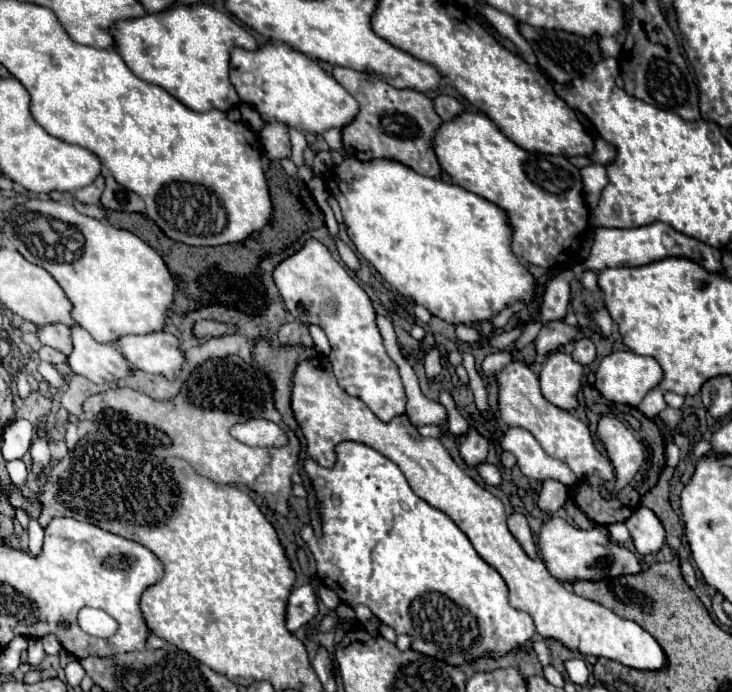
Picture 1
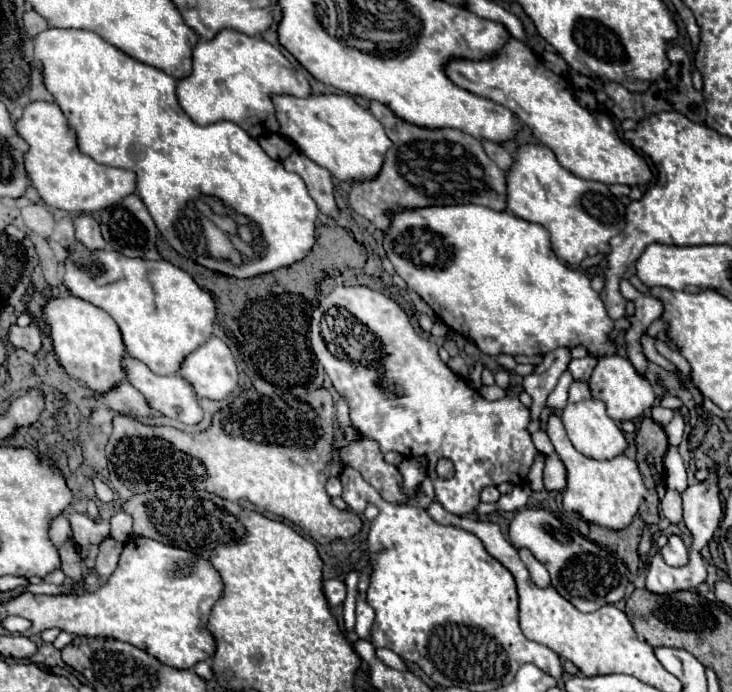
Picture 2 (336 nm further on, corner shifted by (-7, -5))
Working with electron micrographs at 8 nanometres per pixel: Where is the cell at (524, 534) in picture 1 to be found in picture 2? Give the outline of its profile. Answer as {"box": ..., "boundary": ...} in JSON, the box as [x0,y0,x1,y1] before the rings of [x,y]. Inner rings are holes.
{"box":[519,548,549,588],"boundary":[[[527,548],[519,550],[519,556],[523,560],[523,564],[527,566],[531,580],[539,586],[539,588],[547,588],[549,586],[549,572],[543,564],[539,564],[539,560],[535,560],[535,556],[531,556],[531,552],[527,552]]]}

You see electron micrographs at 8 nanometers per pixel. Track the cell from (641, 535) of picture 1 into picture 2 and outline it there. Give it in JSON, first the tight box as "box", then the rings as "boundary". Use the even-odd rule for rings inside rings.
{"box":[661,536,689,566],"boundary":[[[669,536],[667,546],[661,548],[661,558],[669,566],[685,566],[689,562],[689,550],[679,536]]]}

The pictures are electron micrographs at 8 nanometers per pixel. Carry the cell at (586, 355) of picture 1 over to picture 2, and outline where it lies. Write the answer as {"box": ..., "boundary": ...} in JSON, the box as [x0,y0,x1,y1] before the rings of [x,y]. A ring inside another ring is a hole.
{"box":[569,356,597,382],"boundary":[[[585,356],[585,358],[579,358],[579,360],[571,360],[569,362],[569,372],[571,372],[571,376],[575,380],[587,382],[589,376],[591,376],[591,372],[593,372],[593,368],[595,368],[595,364],[597,364],[597,358],[593,358],[593,356]]]}

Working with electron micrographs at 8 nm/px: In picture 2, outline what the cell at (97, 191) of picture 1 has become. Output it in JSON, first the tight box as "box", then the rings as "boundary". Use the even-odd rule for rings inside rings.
{"box":[75,214,105,250],"boundary":[[[81,214],[75,220],[75,238],[87,250],[103,250],[105,248],[105,240],[101,236],[99,224],[97,224],[97,220],[91,214]]]}

